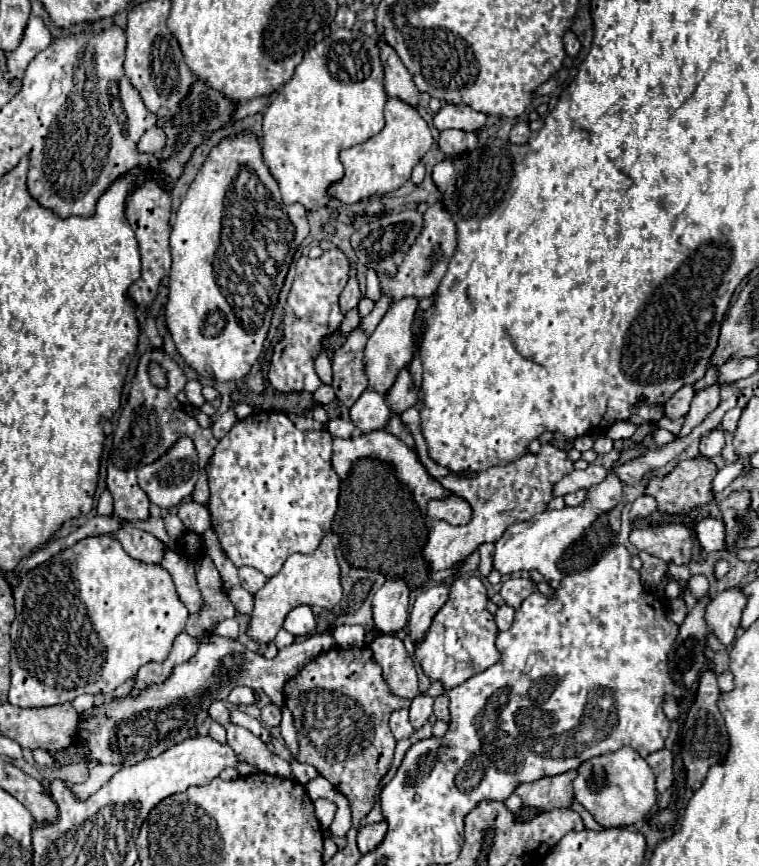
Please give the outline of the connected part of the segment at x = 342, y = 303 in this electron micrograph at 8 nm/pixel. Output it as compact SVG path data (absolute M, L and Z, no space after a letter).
M351 269L351 271L349 271L349 283L347 283L345 291L343 291L341 297L339 297L339 307L341 307L341 311L347 313L347 311L355 309L357 303L359 303L359 299L361 299L361 291L359 291L359 285L357 285L357 279L355 279L355 271Z

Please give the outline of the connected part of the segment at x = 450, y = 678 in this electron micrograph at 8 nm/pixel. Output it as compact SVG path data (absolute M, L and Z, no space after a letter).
M457 577L451 583L447 603L435 615L425 641L415 645L415 655L421 661L421 667L427 673L427 677L443 681L445 689L461 685L469 677L489 669L499 661L499 653L495 647L495 637L497 637L495 619L485 609L485 605L487 605L487 591L481 579Z

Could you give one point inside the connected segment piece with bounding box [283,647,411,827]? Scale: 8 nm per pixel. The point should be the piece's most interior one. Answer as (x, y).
(341, 704)

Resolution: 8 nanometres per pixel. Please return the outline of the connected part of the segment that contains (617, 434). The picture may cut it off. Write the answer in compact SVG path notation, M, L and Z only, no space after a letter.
M619 421L619 423L615 423L615 425L609 429L607 435L609 435L611 439L629 439L635 431L637 431L637 425L635 425L635 423Z

